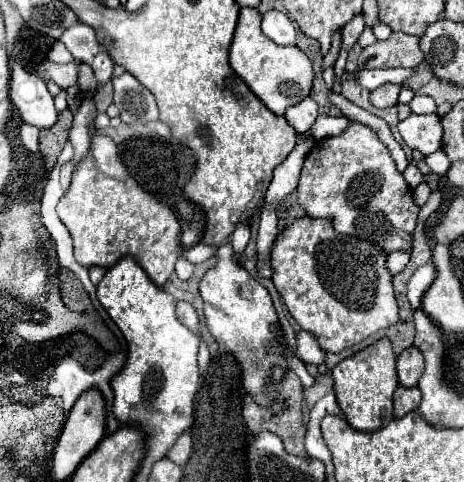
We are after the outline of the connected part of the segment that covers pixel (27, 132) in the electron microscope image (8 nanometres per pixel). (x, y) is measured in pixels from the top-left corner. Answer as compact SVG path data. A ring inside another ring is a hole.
M27 124L21 126L21 140L23 140L23 146L29 152L37 152L37 138L39 138L39 130L37 128L27 126Z

